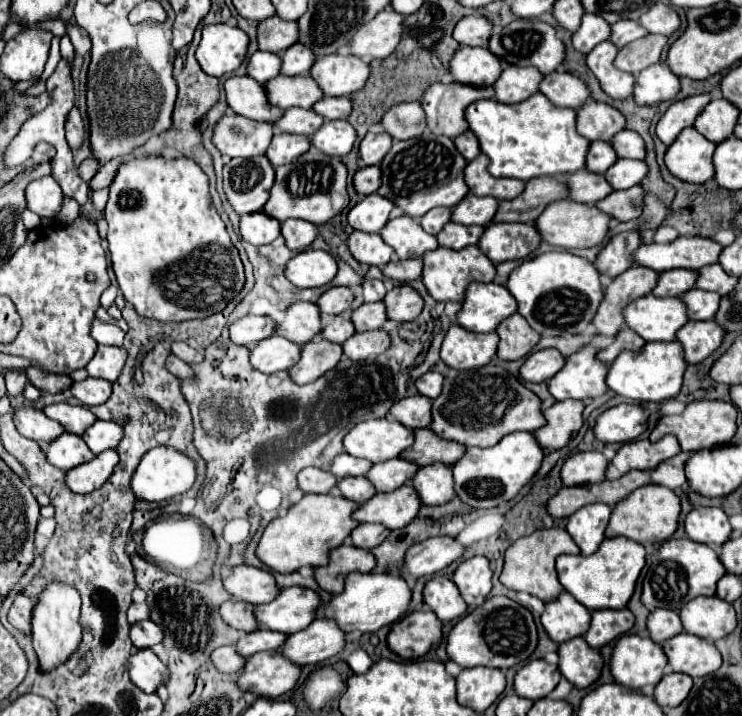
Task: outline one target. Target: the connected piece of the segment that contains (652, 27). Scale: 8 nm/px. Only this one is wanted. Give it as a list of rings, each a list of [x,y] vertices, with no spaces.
[[[659,3],[659,5],[653,5],[649,9],[649,13],[645,13],[639,23],[649,31],[649,33],[661,33],[661,35],[671,35],[679,29],[681,25],[681,19],[679,15],[675,13],[673,7],[665,5],[665,3]]]

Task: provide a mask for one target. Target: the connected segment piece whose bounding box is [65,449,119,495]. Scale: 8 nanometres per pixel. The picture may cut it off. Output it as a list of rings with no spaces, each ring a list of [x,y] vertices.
[[[103,451],[95,457],[95,461],[87,461],[71,471],[67,471],[65,483],[73,493],[91,493],[95,489],[99,489],[115,471],[119,463],[119,455],[117,451]]]

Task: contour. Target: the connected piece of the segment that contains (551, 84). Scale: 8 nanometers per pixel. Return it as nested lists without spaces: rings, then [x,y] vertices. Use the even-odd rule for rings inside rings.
[[[551,73],[539,85],[539,91],[557,107],[579,109],[591,95],[587,83],[571,73]]]

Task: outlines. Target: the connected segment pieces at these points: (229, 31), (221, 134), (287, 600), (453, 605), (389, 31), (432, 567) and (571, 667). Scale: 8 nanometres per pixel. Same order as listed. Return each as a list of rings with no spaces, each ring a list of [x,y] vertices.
[[[225,23],[207,25],[197,47],[197,61],[207,75],[221,77],[239,69],[239,65],[245,61],[247,49],[249,37],[239,27]]]
[[[225,115],[213,131],[215,147],[227,157],[265,155],[273,137],[273,125],[245,119],[241,115]]]
[[[287,587],[281,589],[275,601],[257,605],[255,617],[265,629],[291,635],[305,629],[313,619],[317,619],[317,611],[321,605],[323,603],[317,591],[307,587]]]
[[[435,577],[425,585],[423,599],[429,609],[443,621],[449,623],[467,613],[467,603],[461,599],[457,585],[449,577]]]
[[[391,7],[383,9],[383,13],[379,13],[373,21],[363,25],[355,33],[351,41],[353,53],[363,59],[389,57],[401,41],[403,21],[405,21],[405,15],[395,13]]]
[[[431,537],[421,543],[415,543],[405,555],[405,567],[401,571],[403,577],[423,577],[433,575],[449,567],[453,561],[463,557],[465,545],[461,545],[455,537]]]
[[[575,637],[559,645],[559,671],[577,689],[593,685],[601,677],[601,669],[601,653],[589,647],[583,637]]]

